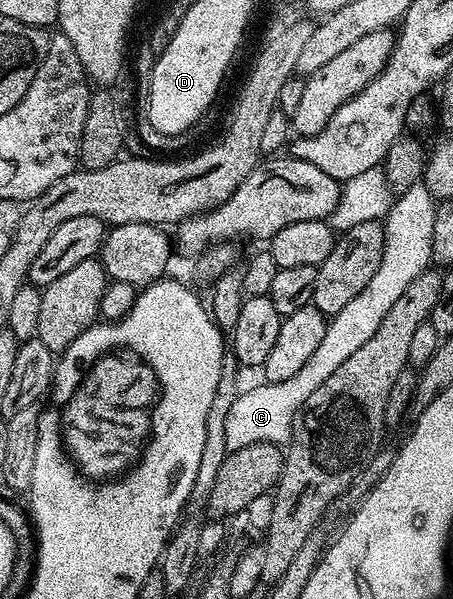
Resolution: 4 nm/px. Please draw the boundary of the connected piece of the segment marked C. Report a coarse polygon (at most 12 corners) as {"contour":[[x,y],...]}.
{"contour":[[435,198],[394,199],[383,262],[328,317],[323,342],[284,382],[242,391],[230,452],[285,446],[307,398],[374,336],[430,267]]}

